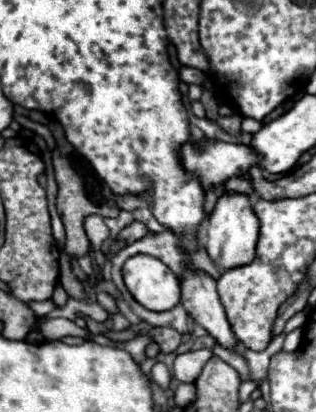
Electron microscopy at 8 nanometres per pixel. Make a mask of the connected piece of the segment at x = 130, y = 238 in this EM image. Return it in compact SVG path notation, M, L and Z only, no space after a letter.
M133 222L133 224L129 224L127 228L123 228L119 232L119 240L123 240L123 242L135 242L135 240L147 236L147 234L149 234L149 230L147 230L147 226L143 222Z

